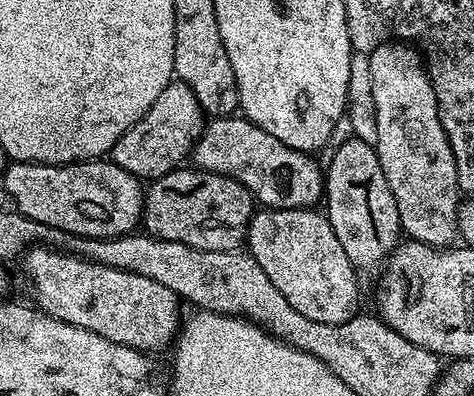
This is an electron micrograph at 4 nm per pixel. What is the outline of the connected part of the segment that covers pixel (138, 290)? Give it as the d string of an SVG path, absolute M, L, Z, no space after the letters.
M32 246L22 255L22 262L23 278L31 289L30 301L42 313L65 324L97 332L97 336L105 336L105 340L113 340L113 344L125 344L129 348L144 352L159 350L162 346L170 347L181 329L181 300L176 294L169 292L165 284L157 284L157 280L149 280L146 276L137 276L137 272L125 272L121 268L105 268L105 264L97 264L88 258L78 258L76 254L50 250L48 246Z

